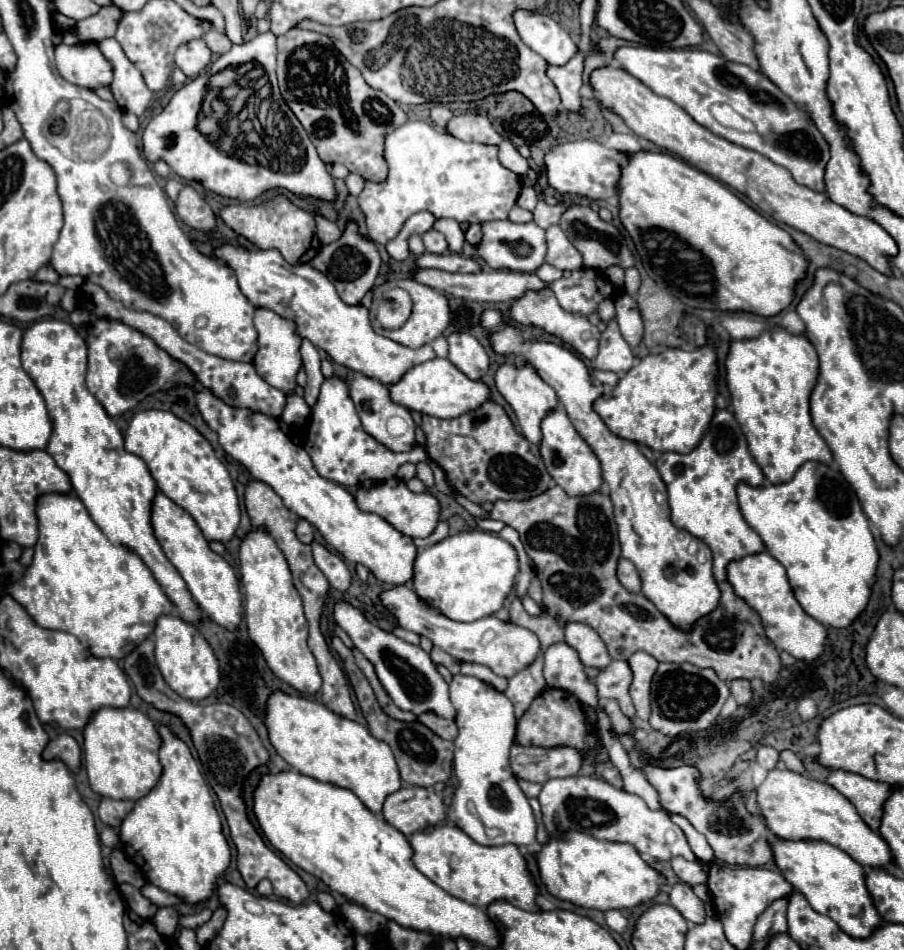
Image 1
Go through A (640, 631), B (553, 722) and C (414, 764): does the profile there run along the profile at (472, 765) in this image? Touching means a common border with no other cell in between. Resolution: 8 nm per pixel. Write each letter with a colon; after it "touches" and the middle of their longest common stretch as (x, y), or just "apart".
A: touches (511, 704)
B: touches (515, 731)
C: touches (452, 757)

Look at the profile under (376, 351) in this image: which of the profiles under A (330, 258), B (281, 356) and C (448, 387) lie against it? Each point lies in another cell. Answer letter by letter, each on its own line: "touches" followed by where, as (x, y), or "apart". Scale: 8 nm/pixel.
A: touches (333, 285)
B: touches (283, 318)
C: touches (410, 368)

